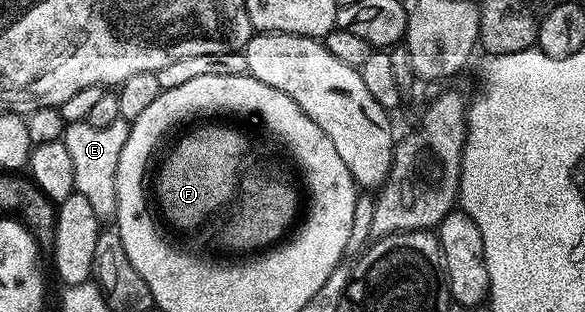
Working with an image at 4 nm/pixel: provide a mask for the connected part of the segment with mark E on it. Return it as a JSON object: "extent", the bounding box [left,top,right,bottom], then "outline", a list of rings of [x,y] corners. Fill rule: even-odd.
{"extent":[62,117,130,223],"outline":[[[122,117],[116,123],[108,123],[108,127],[92,127],[86,120],[72,122],[62,134],[64,147],[72,155],[75,190],[88,199],[100,223],[113,222],[116,215],[116,163],[120,163],[120,150],[128,143],[129,134],[130,122]]]}

